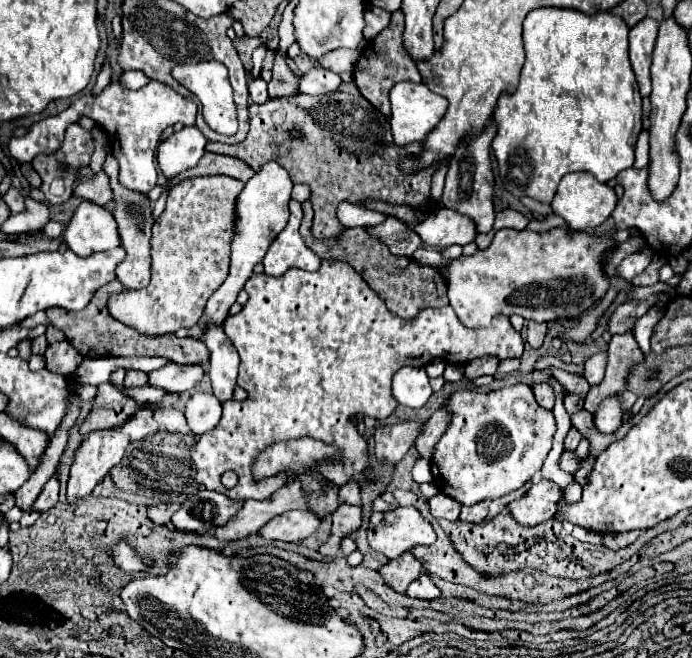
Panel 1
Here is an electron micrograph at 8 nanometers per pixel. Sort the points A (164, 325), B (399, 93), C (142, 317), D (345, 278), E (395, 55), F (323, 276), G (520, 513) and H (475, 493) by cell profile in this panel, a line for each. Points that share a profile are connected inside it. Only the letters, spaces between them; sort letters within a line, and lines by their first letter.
A C
B
D F
E
G
H

